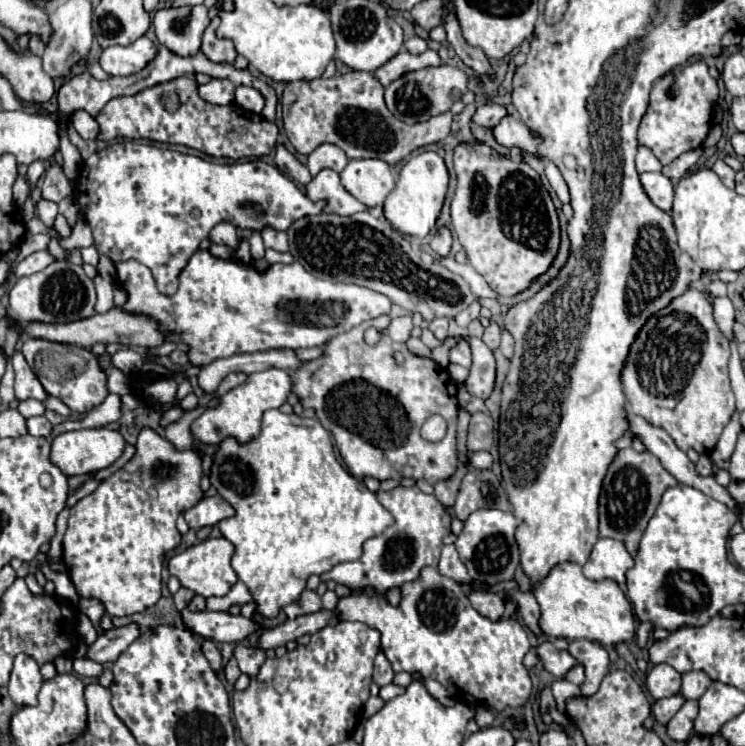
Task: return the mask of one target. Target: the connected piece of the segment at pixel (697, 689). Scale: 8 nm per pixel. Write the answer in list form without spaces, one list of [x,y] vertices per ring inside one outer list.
[[[686,672],[682,674],[682,696],[686,700],[696,700],[706,692],[710,682],[712,680],[704,672]]]

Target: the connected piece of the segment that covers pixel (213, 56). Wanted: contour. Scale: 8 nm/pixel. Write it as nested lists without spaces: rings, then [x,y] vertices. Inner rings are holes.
[[[214,18],[210,22],[210,26],[204,30],[204,38],[202,38],[202,52],[208,60],[216,62],[216,64],[234,64],[236,60],[236,50],[234,44],[230,40],[220,40],[216,38],[214,30],[218,26],[218,18]]]

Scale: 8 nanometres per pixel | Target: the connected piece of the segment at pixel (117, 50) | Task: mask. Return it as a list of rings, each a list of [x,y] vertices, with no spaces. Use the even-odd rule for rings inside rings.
[[[146,36],[138,38],[130,46],[110,46],[100,56],[100,66],[112,76],[130,76],[140,72],[152,58],[156,58],[158,50],[152,40]]]

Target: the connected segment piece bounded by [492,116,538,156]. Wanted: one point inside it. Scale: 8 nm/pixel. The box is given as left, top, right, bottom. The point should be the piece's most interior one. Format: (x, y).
(509, 132)

